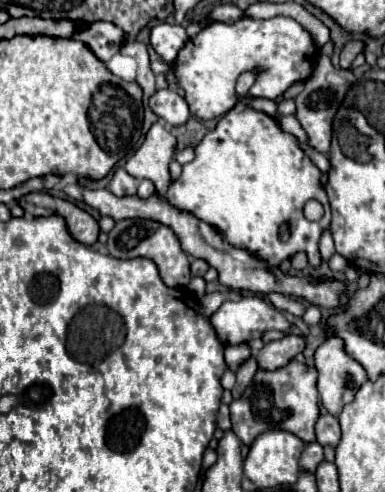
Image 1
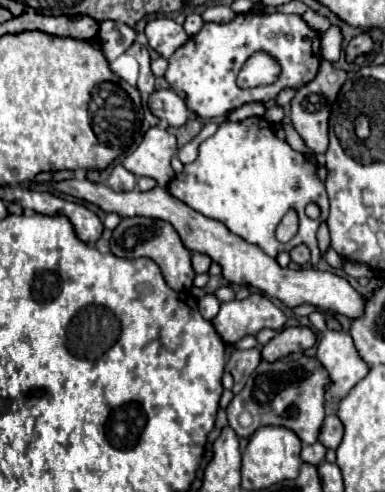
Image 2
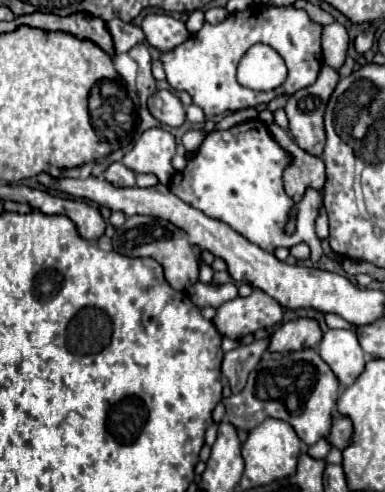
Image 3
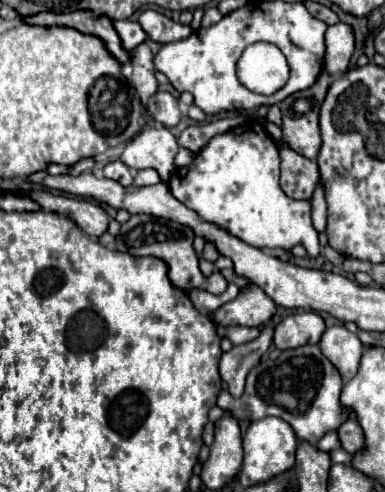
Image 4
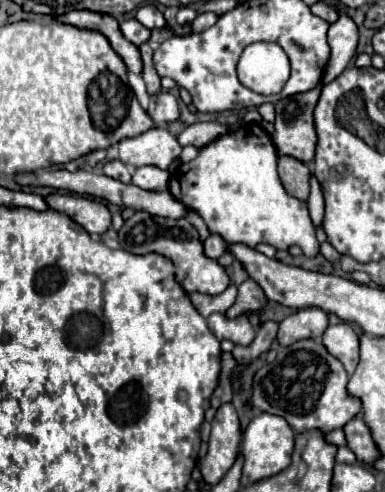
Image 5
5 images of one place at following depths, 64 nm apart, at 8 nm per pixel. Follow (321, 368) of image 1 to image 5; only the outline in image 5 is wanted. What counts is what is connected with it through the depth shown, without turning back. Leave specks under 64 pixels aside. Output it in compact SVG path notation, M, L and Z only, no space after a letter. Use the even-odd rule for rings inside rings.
M340 322L340 324L328 326L322 336L322 344L328 348L328 352L332 356L336 356L344 364L348 374L352 374L356 370L360 340L350 324Z

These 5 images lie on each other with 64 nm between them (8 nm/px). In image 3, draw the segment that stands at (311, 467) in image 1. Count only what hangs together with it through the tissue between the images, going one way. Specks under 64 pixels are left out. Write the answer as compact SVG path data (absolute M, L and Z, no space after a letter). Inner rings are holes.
M320 438L314 446L308 448L308 454L314 456L314 458L326 458L330 448L332 448L332 444L328 444L328 438Z

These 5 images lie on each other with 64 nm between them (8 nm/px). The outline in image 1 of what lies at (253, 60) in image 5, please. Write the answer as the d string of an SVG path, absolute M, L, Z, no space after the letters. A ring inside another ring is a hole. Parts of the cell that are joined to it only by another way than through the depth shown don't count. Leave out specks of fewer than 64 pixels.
M256 70L252 72L244 72L240 74L238 82L236 82L236 92L240 94L240 102L220 118L220 122L216 124L214 130L210 130L202 142L196 146L196 158L188 164L184 164L184 170L180 174L178 180L174 180L168 186L166 198L170 200L172 206L180 208L180 210L188 210L192 212L196 218L216 226L226 240L232 246L238 248L246 248L252 254L264 258L266 262L270 262L272 266L280 266L280 262L284 258L290 258L296 252L306 252L310 266L318 268L320 266L320 252L318 252L318 240L322 230L328 228L330 224L330 204L328 204L328 196L326 190L320 182L322 172L312 164L312 160L300 150L298 140L284 132L280 128L280 124L262 112L250 110L248 108L248 90L252 87L258 76ZM308 200L318 200L324 206L324 216L318 222L310 222L304 218L302 208ZM282 222L290 222L292 224L292 236L286 242L278 240L278 226Z

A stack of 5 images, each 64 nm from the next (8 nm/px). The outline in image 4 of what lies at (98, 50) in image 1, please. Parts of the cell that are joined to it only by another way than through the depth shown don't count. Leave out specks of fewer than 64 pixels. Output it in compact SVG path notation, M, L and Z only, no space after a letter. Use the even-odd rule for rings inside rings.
M116 20L114 28L116 28L118 36L122 38L122 46L126 50L136 48L138 44L142 44L148 38L148 34L140 28L140 24L132 22L132 20Z

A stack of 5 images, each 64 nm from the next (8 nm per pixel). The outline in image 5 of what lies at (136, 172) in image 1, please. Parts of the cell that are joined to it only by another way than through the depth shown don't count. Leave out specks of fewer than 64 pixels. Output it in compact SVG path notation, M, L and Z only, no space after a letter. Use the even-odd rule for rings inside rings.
M152 128L142 132L136 138L124 138L118 144L120 160L132 166L148 166L154 164L158 168L168 168L170 162L180 156L182 146L176 136L172 136L166 128Z

